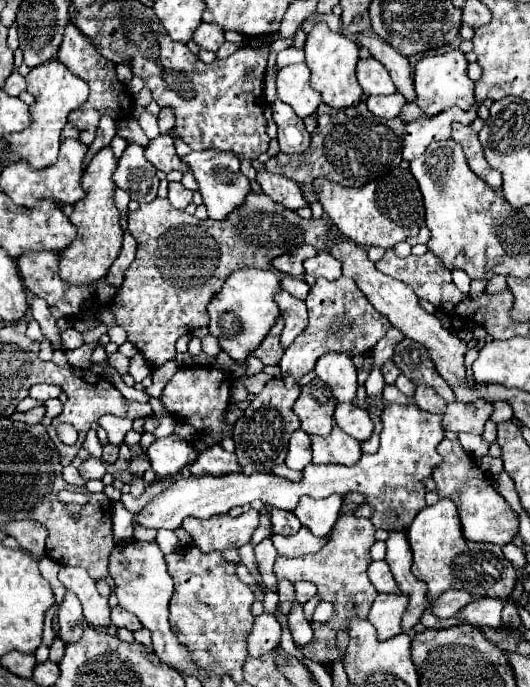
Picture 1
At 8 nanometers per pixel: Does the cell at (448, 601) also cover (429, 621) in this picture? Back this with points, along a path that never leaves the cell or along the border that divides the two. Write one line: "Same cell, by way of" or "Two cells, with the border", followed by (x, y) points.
Two cells, with the border (429, 608), (430, 611), (435, 616), (437, 616), (437, 618), (451, 619), (456, 617)

